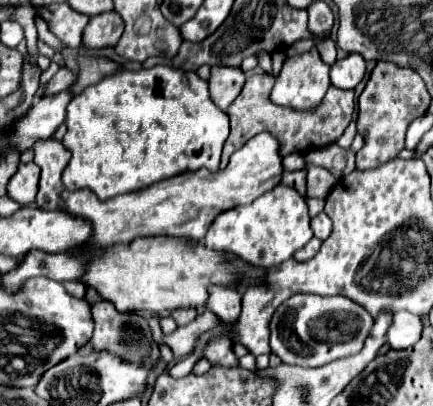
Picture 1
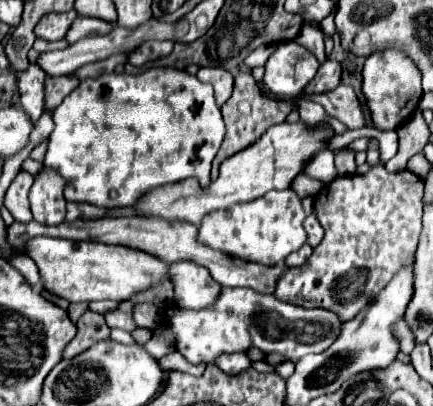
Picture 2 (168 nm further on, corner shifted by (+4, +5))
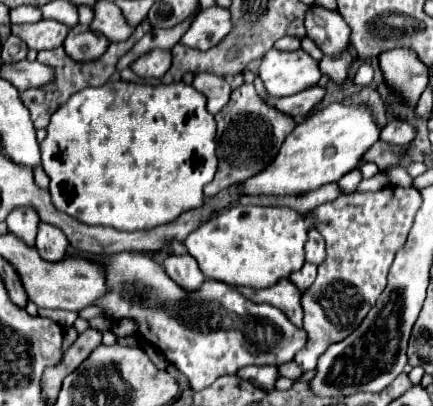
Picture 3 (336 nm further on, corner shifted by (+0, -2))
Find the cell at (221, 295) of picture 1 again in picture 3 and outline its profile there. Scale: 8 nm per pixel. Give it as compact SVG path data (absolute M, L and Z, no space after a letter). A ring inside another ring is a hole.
M168 255L162 261L162 267L170 269L170 279L174 279L180 287L184 287L186 291L198 289L200 283L204 283L204 275L200 275L198 267L196 267L196 259L192 259L190 255Z

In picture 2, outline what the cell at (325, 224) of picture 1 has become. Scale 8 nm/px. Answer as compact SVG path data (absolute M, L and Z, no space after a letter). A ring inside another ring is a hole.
M310 214L306 220L304 220L304 228L306 228L306 234L308 234L308 244L314 244L318 246L322 236L324 236L324 228L320 226L318 218L314 214Z

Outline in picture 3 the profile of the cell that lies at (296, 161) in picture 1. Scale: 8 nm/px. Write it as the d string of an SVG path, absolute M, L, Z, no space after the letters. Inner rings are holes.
M402 167L388 169L388 175L390 175L390 181L394 187L412 187L412 177Z

